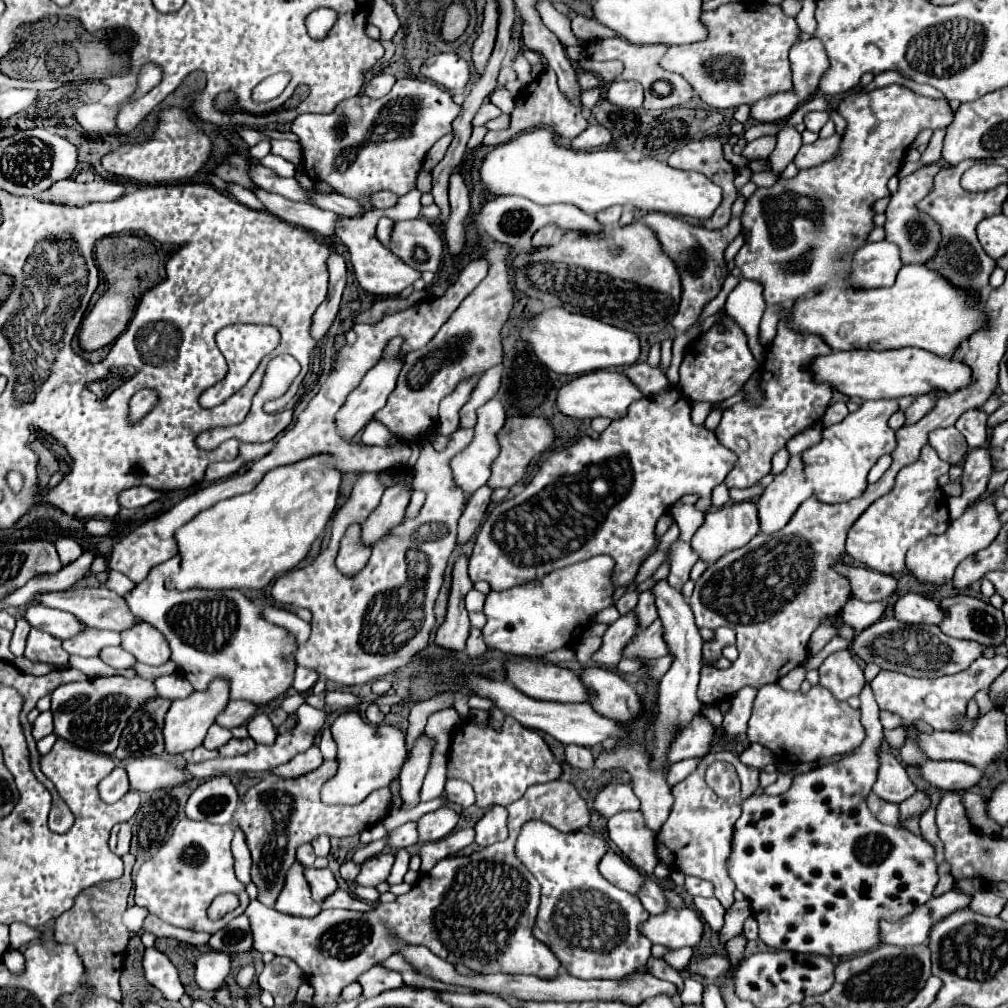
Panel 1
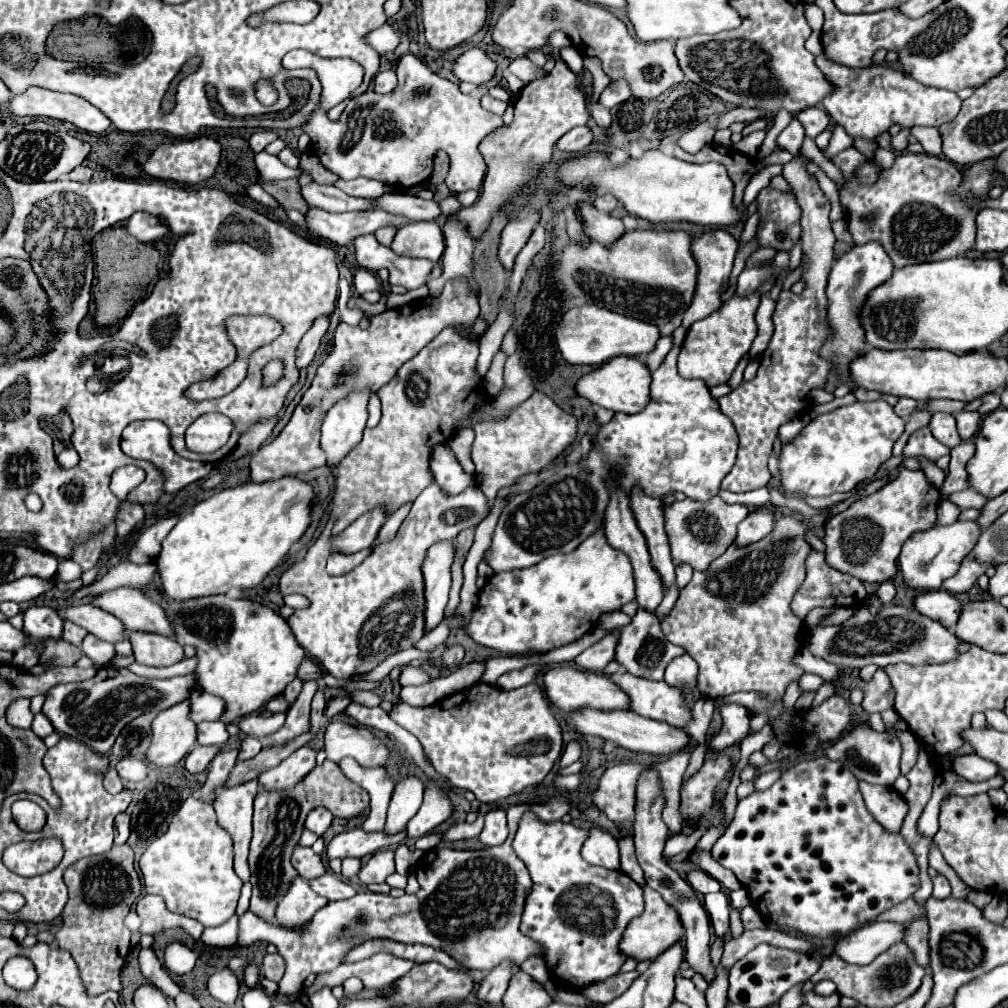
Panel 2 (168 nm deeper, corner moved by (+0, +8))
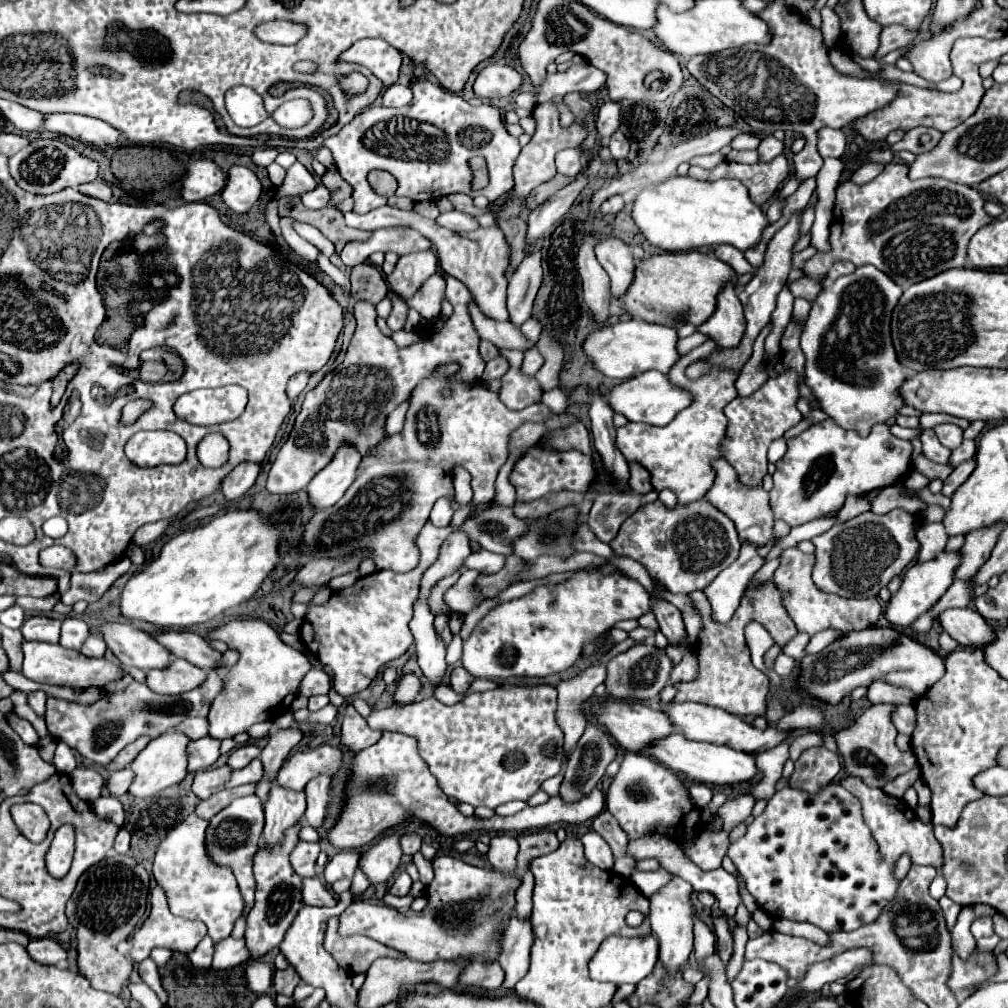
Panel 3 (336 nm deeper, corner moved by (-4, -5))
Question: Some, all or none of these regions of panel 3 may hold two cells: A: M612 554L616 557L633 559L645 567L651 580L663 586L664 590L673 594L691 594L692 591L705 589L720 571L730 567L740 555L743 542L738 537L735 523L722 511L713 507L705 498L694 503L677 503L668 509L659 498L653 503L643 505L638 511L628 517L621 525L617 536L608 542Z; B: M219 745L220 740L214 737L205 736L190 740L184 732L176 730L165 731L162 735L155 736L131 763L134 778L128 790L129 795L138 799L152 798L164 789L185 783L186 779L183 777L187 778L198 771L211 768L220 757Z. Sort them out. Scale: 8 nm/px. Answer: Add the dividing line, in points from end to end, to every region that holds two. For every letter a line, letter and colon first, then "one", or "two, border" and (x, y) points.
A: one
B: two, border (190, 740), (186, 744), (186, 770), (189, 775)

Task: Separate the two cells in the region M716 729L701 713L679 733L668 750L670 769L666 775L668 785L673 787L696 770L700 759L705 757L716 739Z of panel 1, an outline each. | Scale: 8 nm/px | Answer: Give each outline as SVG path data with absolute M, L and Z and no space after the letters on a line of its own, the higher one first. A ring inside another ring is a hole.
M701 713L695 716L671 743L667 754L668 763L672 765L680 760L705 757L716 739L716 729Z
M700 757L689 758L670 765L668 775L666 775L668 785L673 787L678 782L682 782L684 778L687 778L689 774L692 774L699 765L700 759Z

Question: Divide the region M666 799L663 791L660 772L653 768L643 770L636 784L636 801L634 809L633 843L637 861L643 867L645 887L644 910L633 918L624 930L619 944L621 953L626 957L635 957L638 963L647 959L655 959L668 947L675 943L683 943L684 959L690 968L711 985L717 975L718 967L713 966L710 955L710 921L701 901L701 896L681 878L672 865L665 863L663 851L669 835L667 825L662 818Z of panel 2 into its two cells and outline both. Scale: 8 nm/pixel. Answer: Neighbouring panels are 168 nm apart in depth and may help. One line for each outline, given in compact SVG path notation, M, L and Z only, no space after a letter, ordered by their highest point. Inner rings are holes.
M653 768L643 770L636 784L636 801L634 809L634 834L633 843L636 850L637 861L643 867L646 886L659 893L667 905L672 906L679 914L680 923L684 926L684 959L690 968L699 974L711 985L717 975L718 967L713 966L710 955L710 921L701 901L701 896L688 885L687 880L681 878L672 865L665 863L663 851L669 835L667 825L662 818L663 807L666 799L663 791L660 772Z
M645 885L643 892L644 910L641 915L629 922L629 926L624 930L622 941L619 944L621 953L625 954L626 957L635 957L635 959L638 959L638 963L647 959L654 960L668 947L684 941L684 926L681 925L676 910L667 905L660 894L652 890L650 886Z

